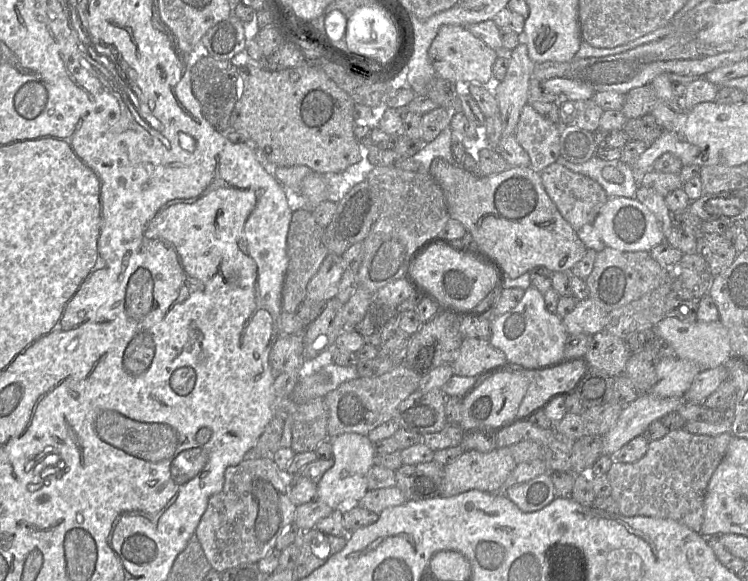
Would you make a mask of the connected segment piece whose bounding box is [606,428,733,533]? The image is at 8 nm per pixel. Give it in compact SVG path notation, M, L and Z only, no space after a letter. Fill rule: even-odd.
M685 428L669 431L664 437L650 442L646 454L634 463L613 462L606 473L611 485L611 497L617 502L618 514L633 517L645 516L670 519L701 532L704 519L704 500L708 484L725 457L732 433L699 435Z

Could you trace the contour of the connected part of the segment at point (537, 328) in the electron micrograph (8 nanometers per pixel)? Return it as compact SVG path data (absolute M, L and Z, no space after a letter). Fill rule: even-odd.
M532 285L513 309L491 316L491 345L502 351L509 362L520 367L542 368L560 358L568 335L563 319L546 309L543 294Z

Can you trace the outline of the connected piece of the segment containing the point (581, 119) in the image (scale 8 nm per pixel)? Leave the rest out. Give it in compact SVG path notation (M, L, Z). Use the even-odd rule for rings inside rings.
M564 100L558 106L561 125L577 126L590 132L599 129L603 110L592 100Z

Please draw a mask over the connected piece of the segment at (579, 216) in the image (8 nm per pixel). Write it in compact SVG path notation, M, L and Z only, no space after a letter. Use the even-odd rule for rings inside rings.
M553 163L540 172L544 189L556 205L562 217L577 231L586 224L592 224L602 206L608 201L604 189L591 178L573 172L559 163Z

